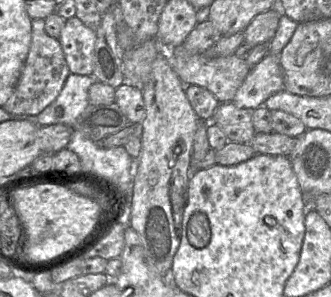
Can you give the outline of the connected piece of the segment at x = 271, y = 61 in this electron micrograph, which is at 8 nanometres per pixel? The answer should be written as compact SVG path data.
M268 53L251 67L232 102L239 108L255 109L282 90L284 80L279 56Z

